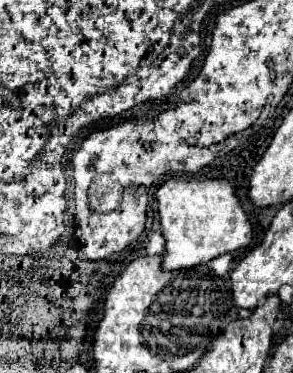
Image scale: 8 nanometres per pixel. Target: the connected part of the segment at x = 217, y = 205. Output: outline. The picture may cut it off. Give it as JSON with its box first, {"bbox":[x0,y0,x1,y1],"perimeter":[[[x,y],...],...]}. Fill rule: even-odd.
{"bbox":[158,179,252,269],"perimeter":[[[168,179],[158,191],[158,213],[162,233],[166,237],[164,251],[164,269],[188,269],[210,259],[242,249],[252,241],[252,223],[242,209],[240,199],[236,197],[236,185],[228,179],[210,179],[202,181],[180,181]]]}

